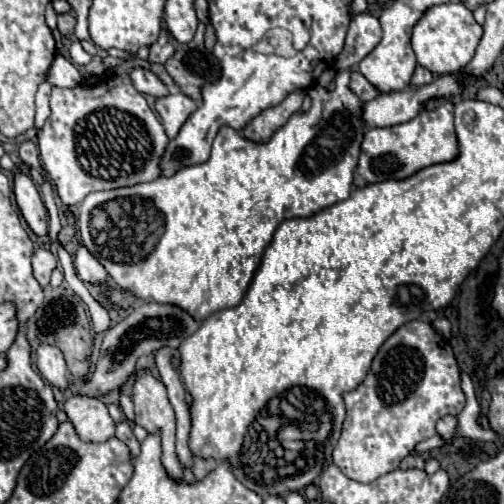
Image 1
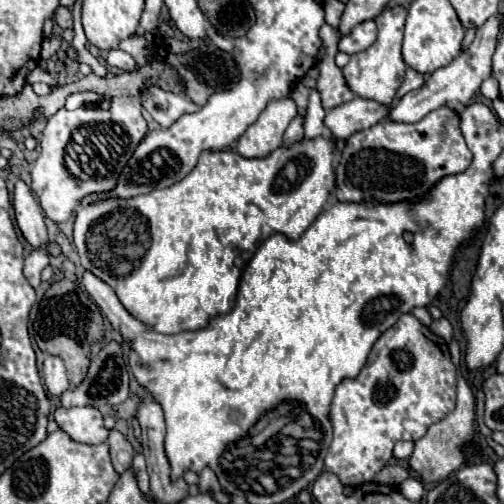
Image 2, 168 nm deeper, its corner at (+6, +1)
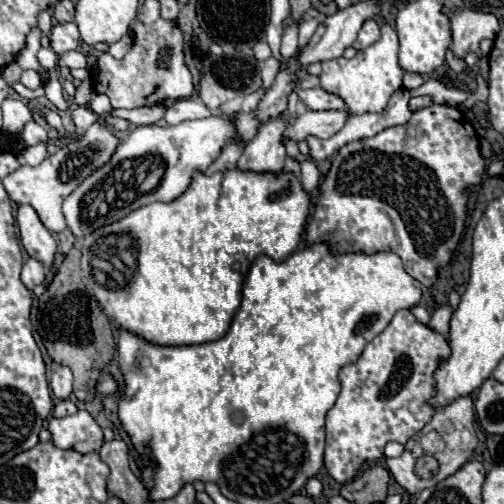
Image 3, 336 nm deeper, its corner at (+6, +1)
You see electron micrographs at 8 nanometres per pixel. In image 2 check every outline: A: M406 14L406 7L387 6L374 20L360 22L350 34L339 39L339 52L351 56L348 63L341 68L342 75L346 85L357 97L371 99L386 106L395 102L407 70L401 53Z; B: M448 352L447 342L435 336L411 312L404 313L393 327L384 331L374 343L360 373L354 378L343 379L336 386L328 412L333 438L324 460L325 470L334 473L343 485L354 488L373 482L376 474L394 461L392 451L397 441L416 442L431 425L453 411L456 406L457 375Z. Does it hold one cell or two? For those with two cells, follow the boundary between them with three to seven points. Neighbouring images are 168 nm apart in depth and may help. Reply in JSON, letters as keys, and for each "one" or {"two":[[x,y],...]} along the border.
{"A":{"two":[[374,20],[376,38],[370,46],[355,52],[351,56]]},"B":"one"}

